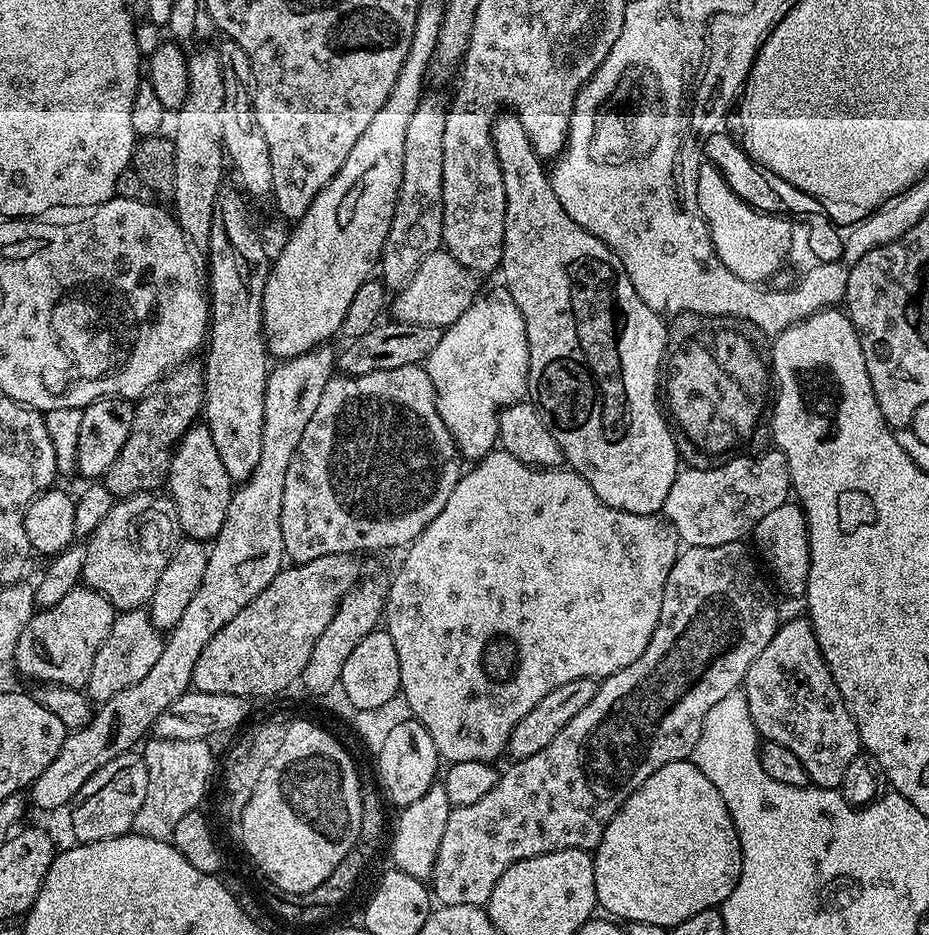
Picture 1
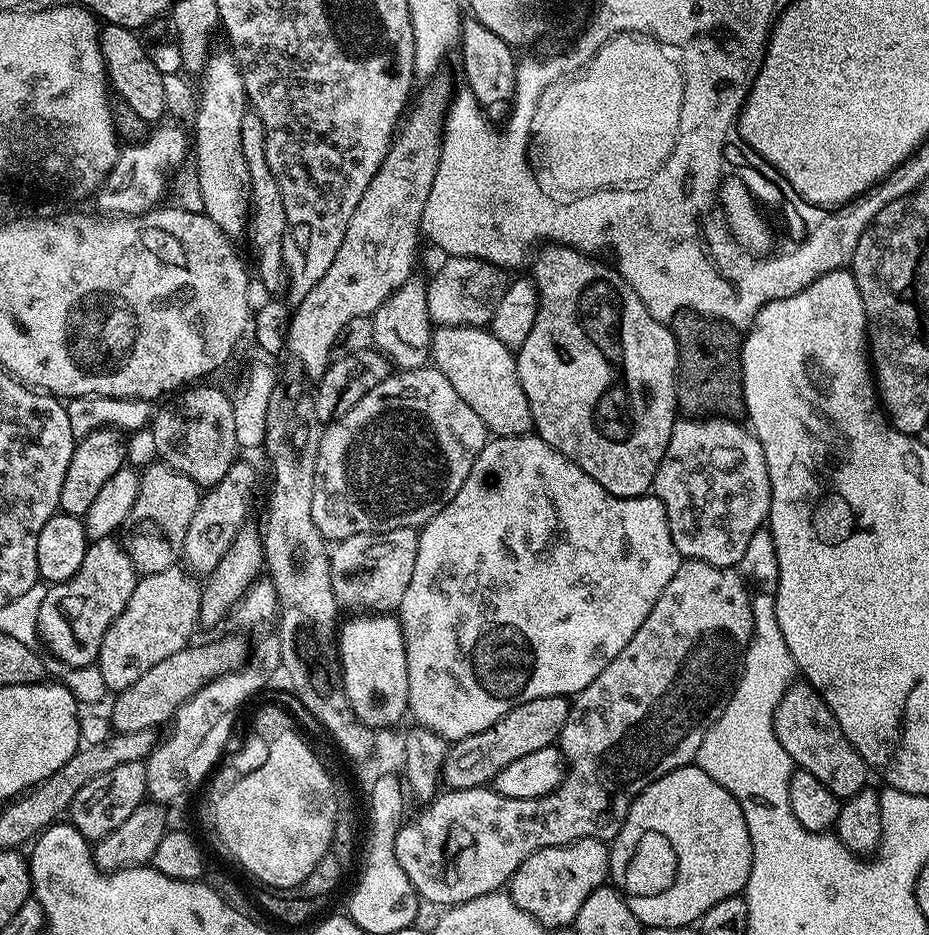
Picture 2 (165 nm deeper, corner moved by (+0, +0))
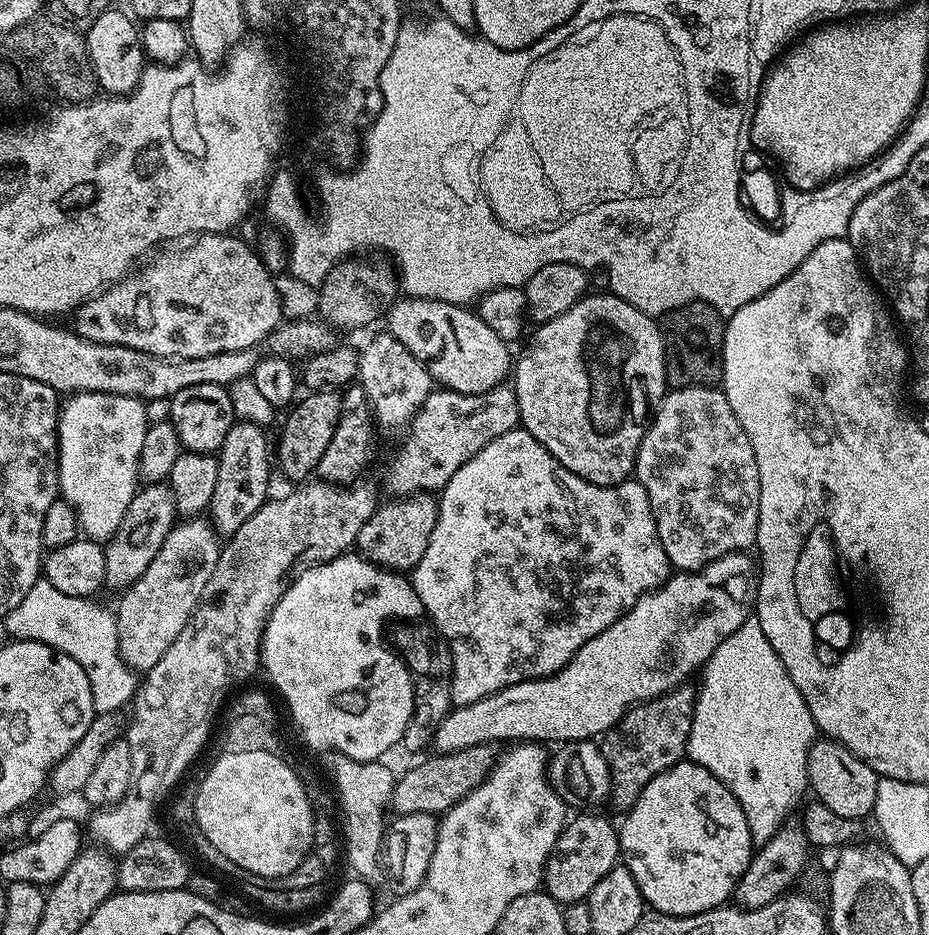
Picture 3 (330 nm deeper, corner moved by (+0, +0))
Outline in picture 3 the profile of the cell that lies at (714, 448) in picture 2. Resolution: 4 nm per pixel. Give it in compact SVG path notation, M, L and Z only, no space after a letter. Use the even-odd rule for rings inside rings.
M719 387L706 388L672 388L660 401L654 412L654 419L649 423L648 432L642 438L642 446L636 455L635 479L640 481L646 490L648 501L652 504L652 513L658 526L658 538L662 542L662 550L666 550L666 558L672 563L673 569L681 572L698 572L710 562L722 558L731 552L744 552L756 543L758 534L758 502L760 487L758 486L758 462L754 458L754 450L750 446L750 438L746 430L742 430L742 422L730 410L730 402L725 398Z

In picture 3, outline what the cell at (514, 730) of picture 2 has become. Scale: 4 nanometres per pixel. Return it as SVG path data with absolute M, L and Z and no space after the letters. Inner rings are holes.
M491 744L470 746L457 752L432 754L429 760L413 766L409 772L400 772L390 801L390 808L396 816L406 814L430 814L436 816L449 812L466 794L483 784L492 772L492 765L498 759L497 749Z

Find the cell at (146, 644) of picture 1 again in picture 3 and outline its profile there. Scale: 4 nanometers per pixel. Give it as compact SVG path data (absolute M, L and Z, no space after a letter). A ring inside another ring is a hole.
M184 518L166 534L162 550L154 554L154 562L146 566L146 574L123 589L120 609L115 609L116 625L118 626L118 650L124 662L132 667L133 672L143 674L149 672L170 650L170 645L178 634L182 634L182 626L192 616L192 612L200 604L202 594L206 590L206 582L214 574L214 566L218 566L218 558L222 544L216 535L216 529L204 518Z

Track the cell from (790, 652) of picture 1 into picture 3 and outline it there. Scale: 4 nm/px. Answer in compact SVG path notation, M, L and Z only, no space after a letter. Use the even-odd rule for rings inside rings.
M817 738L808 751L808 783L811 791L816 791L815 799L825 804L841 818L863 821L864 816L878 808L881 777L866 762L862 762L846 746L836 740Z

